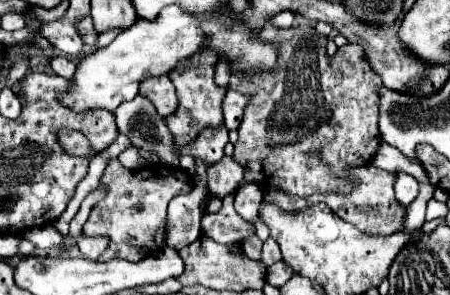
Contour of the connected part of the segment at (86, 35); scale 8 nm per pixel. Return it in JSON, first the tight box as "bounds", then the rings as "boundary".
{"bounds":[79,16,97,46],"boundary":[[[87,16],[85,20],[81,20],[79,22],[79,34],[81,34],[81,38],[83,38],[83,42],[87,44],[87,46],[95,46],[95,40],[97,40],[97,32],[95,32],[95,28],[93,28],[93,24],[91,24],[91,18]]]}

